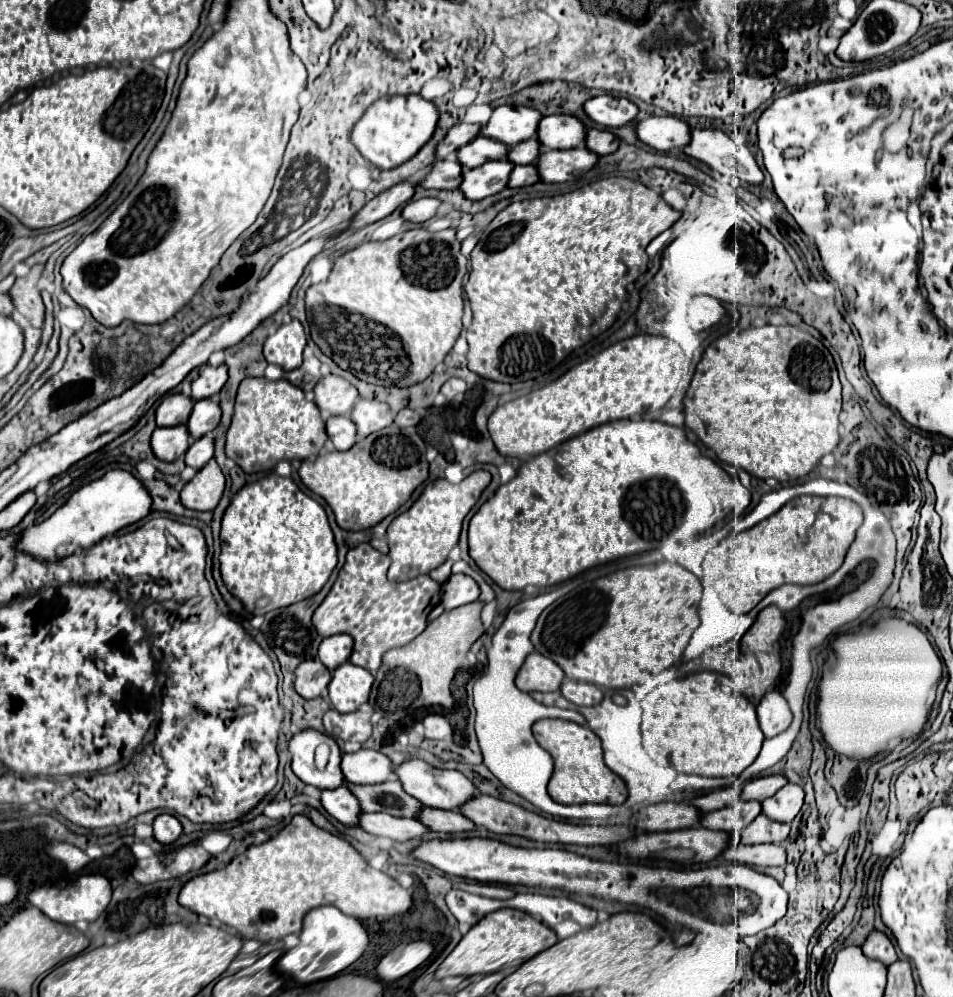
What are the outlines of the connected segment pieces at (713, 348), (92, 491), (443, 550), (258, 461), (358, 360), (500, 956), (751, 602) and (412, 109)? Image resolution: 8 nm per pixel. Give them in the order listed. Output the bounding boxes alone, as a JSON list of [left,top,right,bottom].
[[683,326,841,482],[17,470,151,560],[387,470,491,582],[225,378,325,472],[305,228,467,386],[435,910,559,980],[703,496,863,614],[349,94,437,170]]

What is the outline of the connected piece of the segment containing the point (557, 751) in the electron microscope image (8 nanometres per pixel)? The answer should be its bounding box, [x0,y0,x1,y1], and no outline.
[533,720,627,804]

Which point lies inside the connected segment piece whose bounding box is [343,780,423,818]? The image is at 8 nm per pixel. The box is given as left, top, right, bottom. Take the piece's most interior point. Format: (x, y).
(387, 797)

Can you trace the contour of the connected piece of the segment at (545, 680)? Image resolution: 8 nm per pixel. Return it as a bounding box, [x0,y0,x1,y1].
[517,652,563,692]

